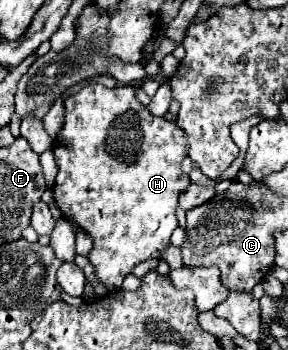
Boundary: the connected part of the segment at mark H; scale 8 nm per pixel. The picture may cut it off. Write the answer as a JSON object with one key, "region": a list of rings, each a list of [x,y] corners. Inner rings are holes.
{"region":[[[89,83],[87,87],[83,87],[79,93],[75,93],[73,97],[69,97],[65,101],[65,125],[63,125],[61,133],[57,135],[57,139],[53,141],[53,155],[55,155],[55,163],[59,167],[57,181],[55,181],[55,187],[53,187],[55,203],[57,203],[59,211],[63,213],[65,219],[75,221],[93,239],[93,251],[89,253],[89,261],[95,265],[97,277],[107,287],[119,289],[123,279],[131,273],[133,265],[149,261],[149,259],[161,259],[161,251],[171,245],[169,237],[171,237],[173,229],[177,227],[175,209],[179,205],[177,203],[179,201],[179,193],[189,187],[189,175],[181,173],[181,161],[187,157],[187,141],[185,141],[185,131],[181,127],[177,127],[177,123],[171,123],[171,121],[167,121],[163,117],[155,117],[153,113],[149,113],[149,109],[137,101],[133,85],[121,85],[121,87],[107,89],[107,87],[99,85],[99,83]]]}

